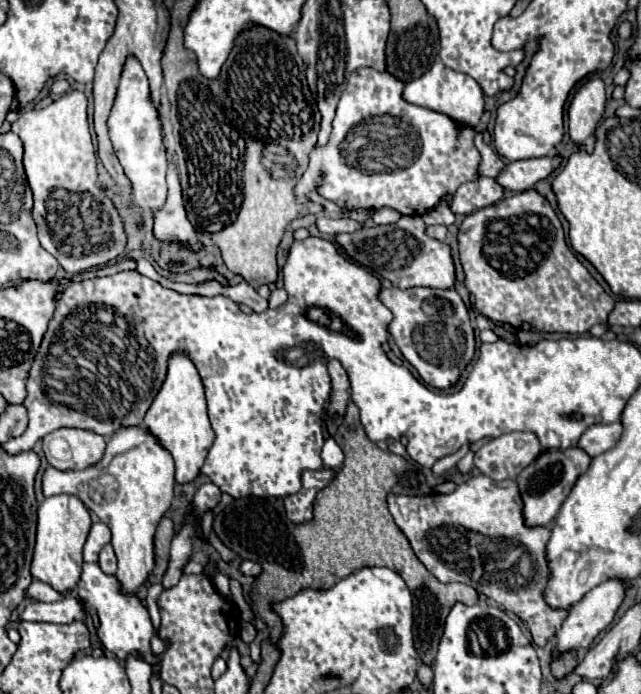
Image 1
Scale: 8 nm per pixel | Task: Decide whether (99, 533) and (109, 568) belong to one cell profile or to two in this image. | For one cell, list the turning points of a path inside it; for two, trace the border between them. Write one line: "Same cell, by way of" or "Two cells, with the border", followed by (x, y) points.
Two cells, with the border (98, 563), (99, 555), (102, 551), (102, 548), (104, 548), (106, 544), (111, 543)

